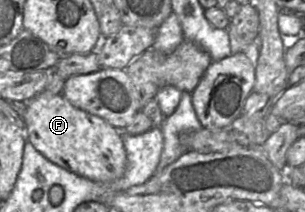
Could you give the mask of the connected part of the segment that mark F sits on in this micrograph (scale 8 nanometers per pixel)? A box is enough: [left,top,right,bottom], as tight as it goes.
[26,90,127,182]

